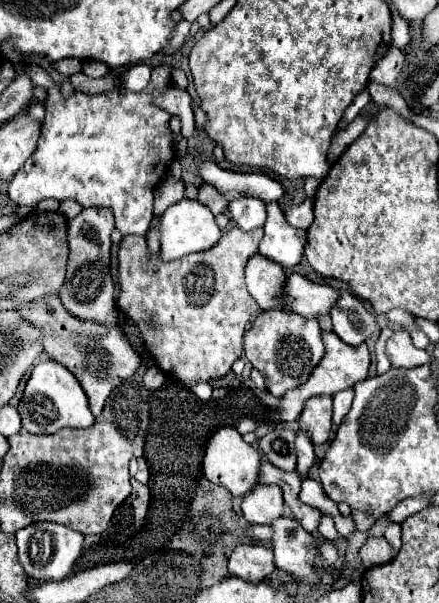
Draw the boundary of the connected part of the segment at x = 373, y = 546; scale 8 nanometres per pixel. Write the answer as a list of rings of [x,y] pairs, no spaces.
[[[369,537],[367,543],[361,547],[359,555],[365,567],[375,567],[375,565],[389,563],[393,557],[393,551],[391,551],[391,545],[385,541],[385,537]]]

